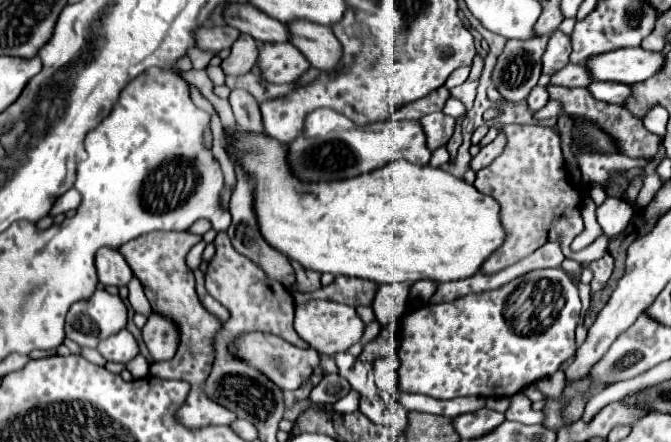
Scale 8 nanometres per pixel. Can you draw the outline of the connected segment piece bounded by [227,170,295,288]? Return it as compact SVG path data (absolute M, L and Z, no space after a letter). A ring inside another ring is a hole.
M237 170L237 186L231 194L231 202L229 202L229 212L233 216L233 222L229 226L229 240L233 244L233 248L243 254L245 258L249 258L253 264L257 264L267 278L271 280L277 280L281 282L285 288L289 288L293 282L295 282L295 272L291 268L291 262L287 256L283 256L281 252L273 250L269 244L265 244L261 232L259 232L259 226L257 226L257 220L255 220L255 214L253 214L253 184L249 182L247 174L243 170Z

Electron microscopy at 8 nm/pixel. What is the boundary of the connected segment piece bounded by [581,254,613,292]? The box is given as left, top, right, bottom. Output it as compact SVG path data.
M605 254L603 258L599 260L593 260L589 264L581 264L583 268L589 268L593 272L593 282L591 282L591 292L597 292L605 286L605 282L609 280L611 276L611 270L613 270L613 258L611 254Z

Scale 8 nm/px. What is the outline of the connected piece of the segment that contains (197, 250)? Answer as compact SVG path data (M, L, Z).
M199 242L199 244L195 244L195 246L189 250L189 254L187 254L187 260L185 260L185 262L187 262L187 266L189 266L191 270L197 270L197 268L199 268L203 248L205 248L205 242Z

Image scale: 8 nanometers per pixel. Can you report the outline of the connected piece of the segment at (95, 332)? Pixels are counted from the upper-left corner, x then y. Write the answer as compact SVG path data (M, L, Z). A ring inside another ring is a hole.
M95 290L95 294L89 300L75 302L69 308L65 320L65 338L77 342L79 346L97 348L101 340L109 338L111 334L117 334L119 330L125 328L125 324L127 324L127 306L123 304L123 300L119 296L111 296L105 290Z

